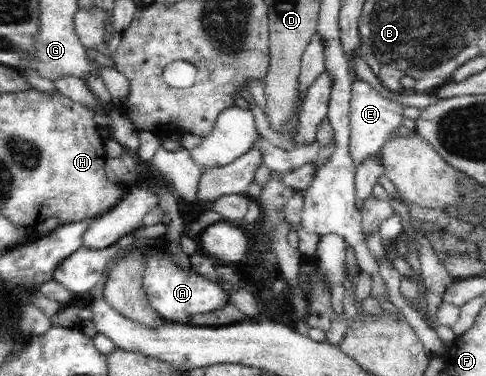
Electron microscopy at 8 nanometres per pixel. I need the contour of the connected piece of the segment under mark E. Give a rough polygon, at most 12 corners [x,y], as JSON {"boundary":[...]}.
{"boundary":[[352,83],[349,149],[355,165],[397,135],[405,106]]}

